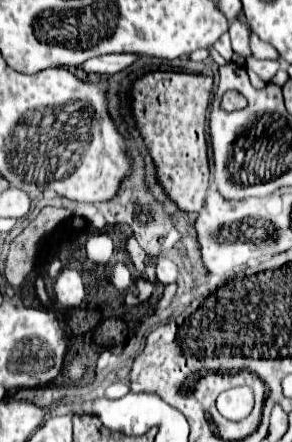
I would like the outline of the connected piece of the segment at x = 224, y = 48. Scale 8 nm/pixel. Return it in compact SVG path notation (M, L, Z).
M224 33L222 37L220 37L220 41L216 43L216 47L214 47L224 59L232 59L232 55L234 55L234 51L232 51L232 45L230 45L230 35L228 33Z

